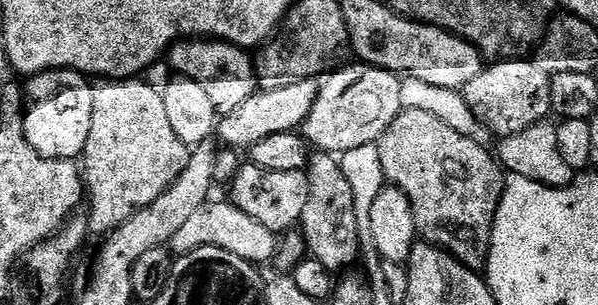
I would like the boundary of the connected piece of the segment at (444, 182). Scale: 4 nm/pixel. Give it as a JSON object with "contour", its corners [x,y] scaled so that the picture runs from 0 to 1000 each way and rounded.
{"contour":[[[686,351],[674,357],[662,397],[649,410],[645,433],[632,452],[630,482],[644,597],[651,610],[667,613],[689,672],[694,761],[711,793],[736,813],[737,823],[747,823],[783,885],[804,892],[819,849],[826,715],[843,610],[843,561],[831,518],[821,498],[818,508],[811,495],[814,485],[794,456],[776,449],[776,436],[763,436],[763,423],[742,410],[736,384]]]}

